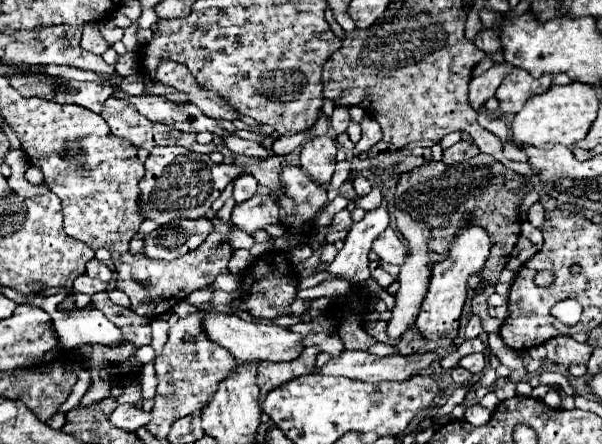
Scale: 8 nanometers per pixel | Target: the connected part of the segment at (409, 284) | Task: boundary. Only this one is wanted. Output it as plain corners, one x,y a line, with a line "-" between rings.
395,211
395,217
397,217
397,229
403,233
403,237
407,239
409,243
409,259
405,263
405,267
401,267
401,273
399,273
399,291
395,295
397,303
393,307
393,317
389,321
389,327
387,327
387,335
391,339
397,339
401,337
401,333
405,329
409,329
415,319
417,319
417,313
419,313
419,305
425,297
425,287
427,287
427,279
429,279
429,267
431,267
431,259
427,257
427,237
429,237
429,229
425,227
425,223
421,221
413,221
409,219
409,215
405,215
403,211

